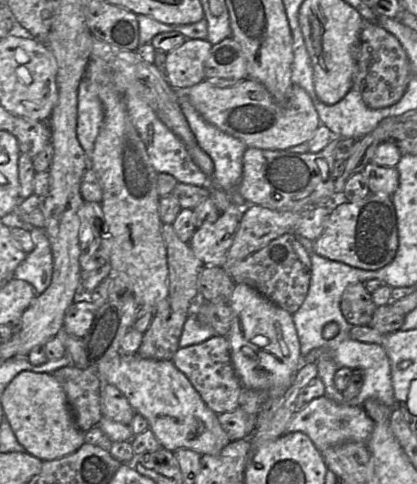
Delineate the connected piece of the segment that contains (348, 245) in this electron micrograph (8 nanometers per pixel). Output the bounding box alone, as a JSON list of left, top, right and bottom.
[313,194,398,270]

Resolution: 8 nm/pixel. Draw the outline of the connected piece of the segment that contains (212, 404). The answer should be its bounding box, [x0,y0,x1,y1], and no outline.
[172,336,243,415]

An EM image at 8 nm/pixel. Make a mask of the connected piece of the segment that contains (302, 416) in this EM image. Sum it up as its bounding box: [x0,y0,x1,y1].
[285,396,375,453]

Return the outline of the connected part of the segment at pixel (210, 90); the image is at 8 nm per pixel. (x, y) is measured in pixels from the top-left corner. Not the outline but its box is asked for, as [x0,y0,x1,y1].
[178,77,321,150]

